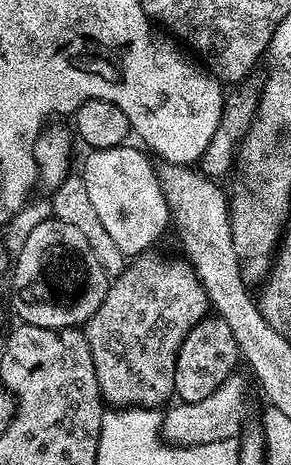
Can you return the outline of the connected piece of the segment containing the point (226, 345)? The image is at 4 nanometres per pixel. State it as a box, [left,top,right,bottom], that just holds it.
[174,315,241,404]

